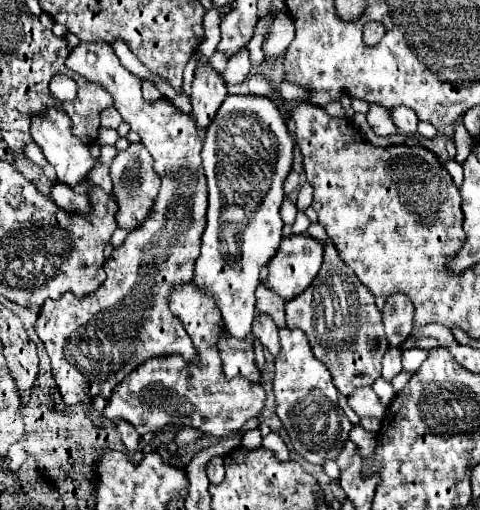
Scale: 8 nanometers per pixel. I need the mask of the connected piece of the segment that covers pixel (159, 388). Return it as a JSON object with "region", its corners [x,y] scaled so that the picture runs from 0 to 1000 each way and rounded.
{"region":[[[394,551],[369,555],[360,563],[352,575],[352,606],[381,633],[390,657],[398,661],[410,704],[394,712],[377,696],[306,704],[235,763],[215,814],[223,822],[256,822],[273,829],[290,853],[327,849],[352,833],[402,837],[423,853],[444,857],[473,857],[477,849],[498,845],[515,822],[540,818],[552,790],[552,767],[540,751],[523,751],[519,743],[469,739],[452,684],[465,633],[452,594],[419,563]]]}

